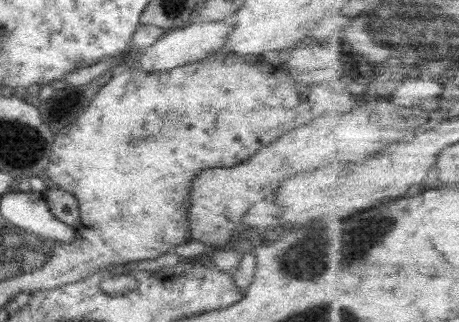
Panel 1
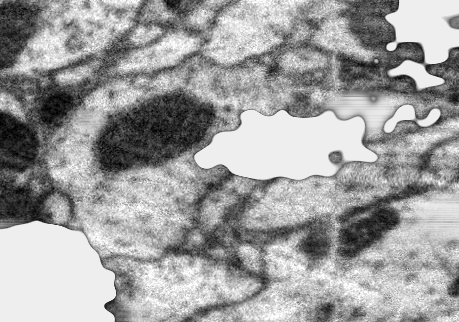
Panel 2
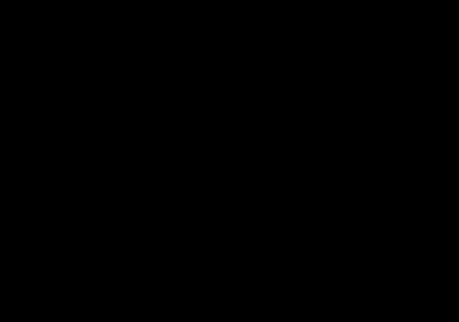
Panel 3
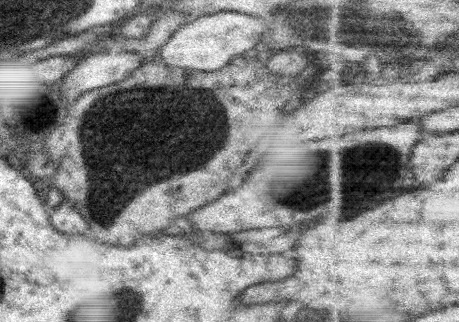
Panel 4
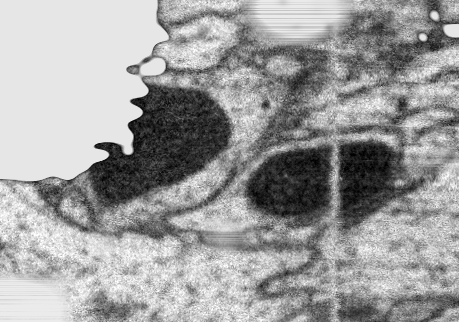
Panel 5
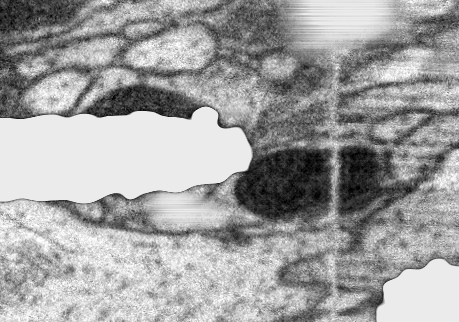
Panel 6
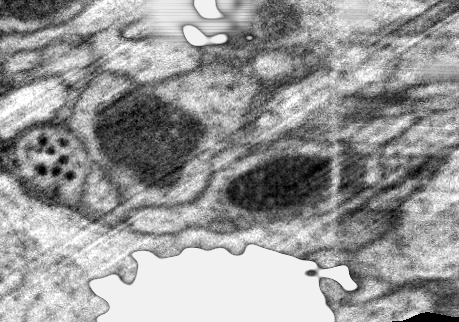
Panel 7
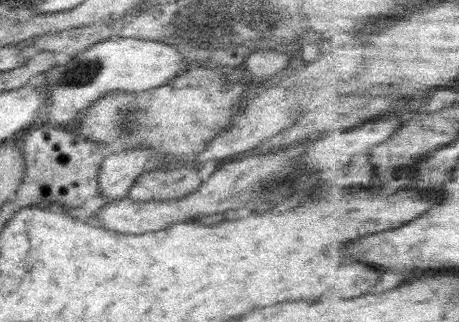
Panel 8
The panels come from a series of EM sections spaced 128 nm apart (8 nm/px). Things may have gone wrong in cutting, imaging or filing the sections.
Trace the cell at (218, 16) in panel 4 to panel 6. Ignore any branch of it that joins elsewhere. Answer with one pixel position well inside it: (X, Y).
(179, 49)

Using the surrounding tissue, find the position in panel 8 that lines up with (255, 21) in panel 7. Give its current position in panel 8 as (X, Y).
(255, 21)

